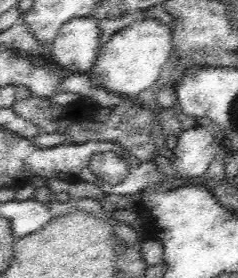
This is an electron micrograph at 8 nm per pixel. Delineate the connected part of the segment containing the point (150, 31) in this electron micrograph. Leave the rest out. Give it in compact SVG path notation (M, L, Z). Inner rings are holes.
M145 17L134 20L126 27L120 28L113 36L100 47L95 65L88 70L91 81L97 87L106 88L109 92L120 94L124 97L135 96L145 88L151 88L158 79L159 74L167 64L172 49L172 31L170 25L164 24L161 19Z

